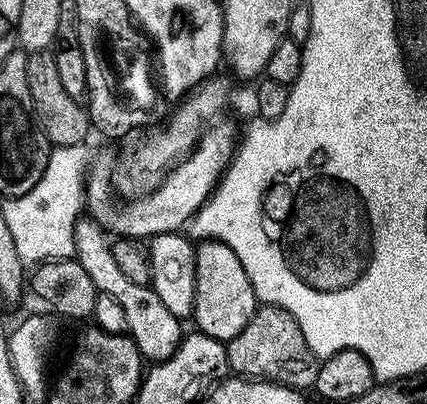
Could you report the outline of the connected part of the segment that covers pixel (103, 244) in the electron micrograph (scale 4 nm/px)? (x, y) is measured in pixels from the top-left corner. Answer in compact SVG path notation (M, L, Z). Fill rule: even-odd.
M80 216L76 219L76 227L74 228L74 244L76 245L74 257L76 261L82 264L82 268L86 268L90 280L94 280L96 291L113 297L118 302L119 307L126 312L127 335L134 340L134 344L140 349L141 359L152 364L164 362L180 346L181 319L176 318L174 312L170 312L170 308L166 308L166 304L162 304L158 292L154 292L151 285L134 284L134 280L129 280L118 269L118 263L114 260L109 242L109 235L95 218Z

